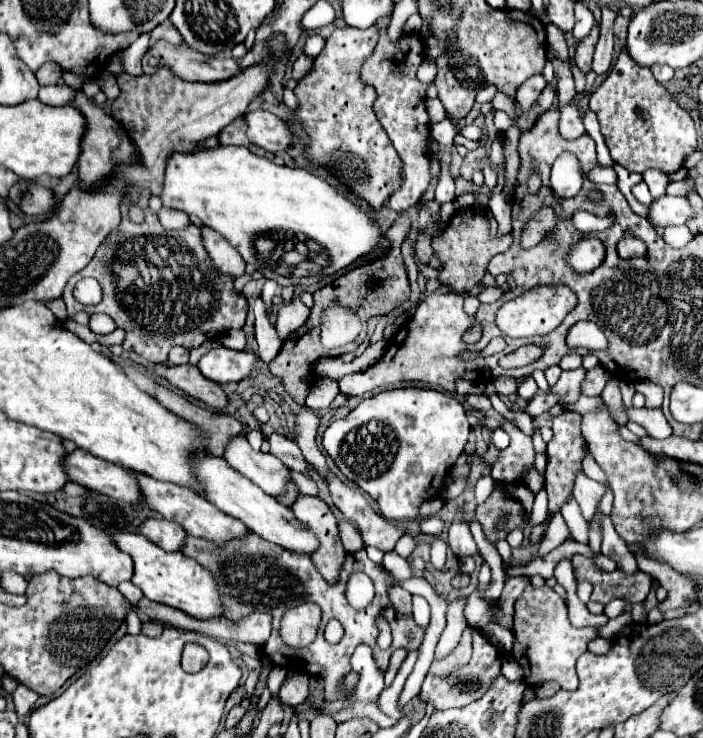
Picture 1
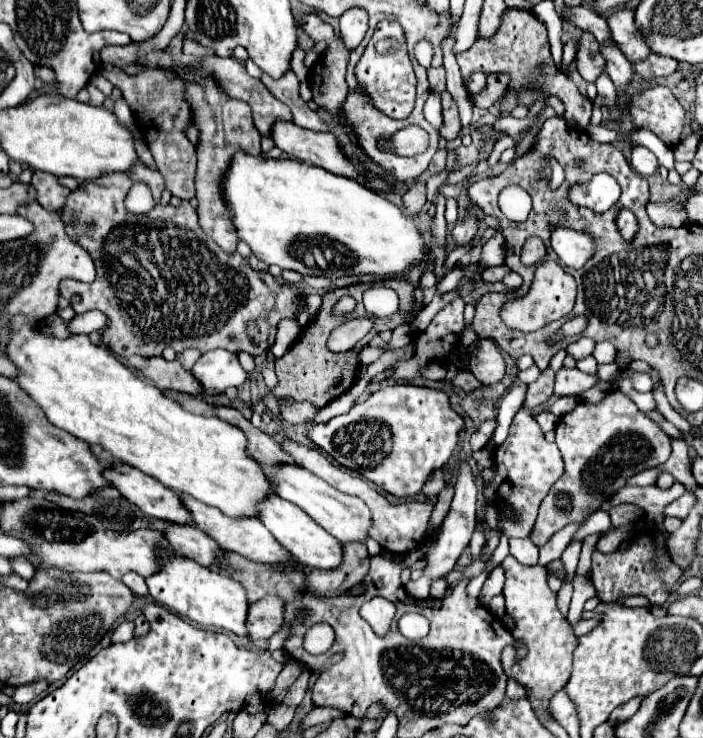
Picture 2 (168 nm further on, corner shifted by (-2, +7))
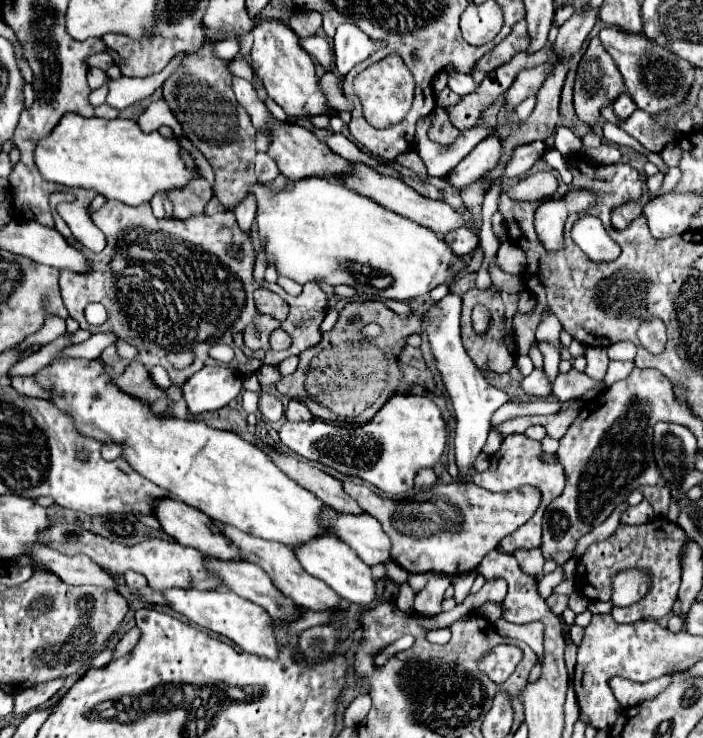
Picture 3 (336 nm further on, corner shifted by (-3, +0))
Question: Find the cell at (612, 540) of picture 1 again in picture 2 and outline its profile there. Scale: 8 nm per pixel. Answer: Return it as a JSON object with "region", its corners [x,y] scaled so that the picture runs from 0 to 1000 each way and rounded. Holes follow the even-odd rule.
{"region":[[[708,766],[691,785],[681,806],[684,820],[693,821],[697,813],[714,804],[718,789],[718,775],[713,766]]]}

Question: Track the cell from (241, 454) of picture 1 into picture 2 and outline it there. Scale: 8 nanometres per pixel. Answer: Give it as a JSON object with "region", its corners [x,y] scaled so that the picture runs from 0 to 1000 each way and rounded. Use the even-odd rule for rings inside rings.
{"region":[[[371,629],[380,650],[385,650],[385,661],[400,675],[422,683],[428,691],[434,691],[451,710],[457,710],[471,726],[477,726],[482,734],[516,734],[525,721],[528,694],[522,683],[505,672],[494,672],[477,661],[471,661],[465,653],[454,650],[448,642],[437,640],[434,634],[422,629]]]}

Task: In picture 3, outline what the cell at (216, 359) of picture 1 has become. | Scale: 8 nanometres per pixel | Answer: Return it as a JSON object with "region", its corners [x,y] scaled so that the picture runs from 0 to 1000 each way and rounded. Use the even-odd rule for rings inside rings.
{"region":[[[290,497],[282,505],[276,505],[259,524],[259,538],[265,541],[267,557],[273,562],[290,560],[290,557],[307,557],[321,551],[330,541],[336,541],[344,530],[341,511],[319,497]]]}

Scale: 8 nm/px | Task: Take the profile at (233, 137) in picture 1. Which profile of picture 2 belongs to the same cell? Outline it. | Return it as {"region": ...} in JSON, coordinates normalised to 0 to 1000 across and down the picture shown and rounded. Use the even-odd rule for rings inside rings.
{"region":[[[266,114],[266,136],[272,136],[275,146],[275,168],[283,173],[286,187],[280,198],[280,238],[277,238],[277,255],[280,255],[280,287],[283,287],[283,304],[289,314],[323,344],[331,344],[337,339],[337,320],[329,309],[329,295],[323,293],[323,285],[317,282],[317,274],[312,271],[312,238],[317,238],[317,228],[323,228],[323,217],[346,201],[357,209],[371,209],[371,179],[363,173],[357,160],[357,146],[343,136],[323,136],[317,125],[306,119],[306,114]]]}

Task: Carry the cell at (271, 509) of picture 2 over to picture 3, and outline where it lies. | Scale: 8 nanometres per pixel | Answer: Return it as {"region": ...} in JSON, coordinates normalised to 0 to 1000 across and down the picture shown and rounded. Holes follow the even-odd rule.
{"region":[[[478,728],[444,730],[444,736],[435,736],[432,741],[421,741],[418,749],[438,776],[458,785],[464,793],[469,793],[486,812],[515,825],[529,822],[532,809],[535,809],[535,785],[529,785],[526,768],[489,733]]]}

